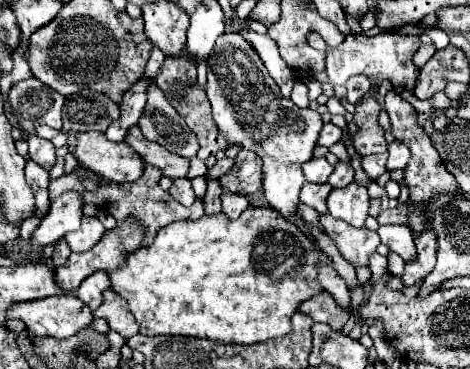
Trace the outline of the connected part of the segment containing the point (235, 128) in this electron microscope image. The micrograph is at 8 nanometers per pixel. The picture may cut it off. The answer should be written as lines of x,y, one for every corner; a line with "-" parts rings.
223,32
217,38
213,54
207,58
207,98
211,102
213,120
219,126
221,134
225,134
229,144
241,144
247,150
253,150
263,160
265,170
265,198
267,202
291,224
295,224
317,248
319,262
317,262
317,282
323,290
327,290
333,300
347,312
351,310
351,294
343,278
333,268
331,258
321,250
317,238
307,228
305,220
301,218
299,206
299,190
305,182
303,164
313,158
315,140
323,126
319,112
311,108
299,108
293,102
285,102
279,94
277,84
265,70
263,60
253,50
253,46
239,34
239,32

